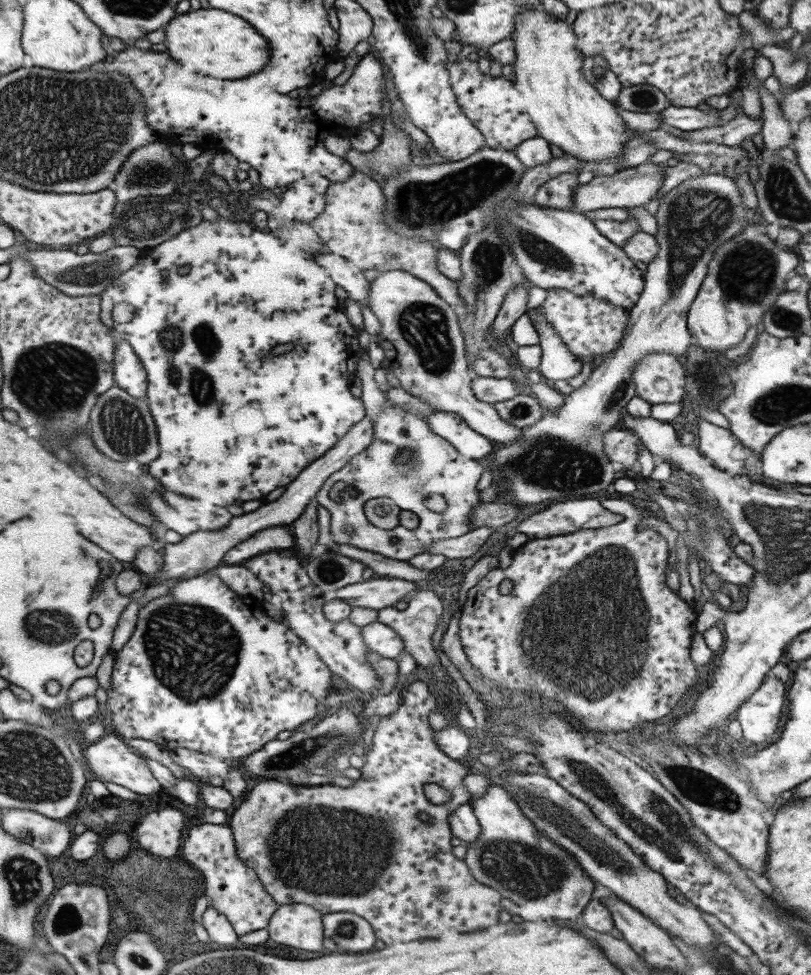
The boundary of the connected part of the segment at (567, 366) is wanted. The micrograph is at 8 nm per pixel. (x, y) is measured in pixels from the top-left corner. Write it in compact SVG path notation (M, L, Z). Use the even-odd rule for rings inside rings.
M536 308L527 310L527 316L538 332L540 346L540 363L537 366L538 374L547 383L554 380L571 378L580 372L581 362L564 346L563 341L554 333L546 318L542 318Z

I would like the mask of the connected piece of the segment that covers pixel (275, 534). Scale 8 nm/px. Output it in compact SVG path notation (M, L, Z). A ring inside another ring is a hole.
M287 525L269 527L250 536L246 541L237 544L226 552L223 564L238 565L252 556L267 553L270 550L295 549L296 539L293 539Z

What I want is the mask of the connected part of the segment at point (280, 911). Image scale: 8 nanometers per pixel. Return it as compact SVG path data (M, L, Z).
M299 903L280 905L270 920L270 939L279 945L319 952L326 946L323 917L322 911L314 906Z

